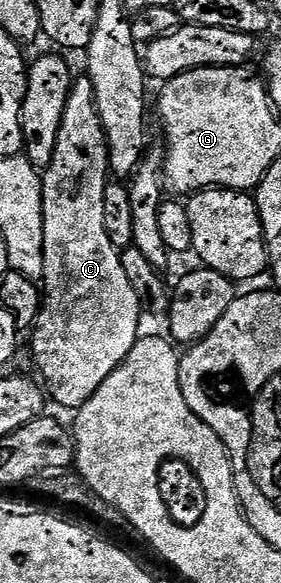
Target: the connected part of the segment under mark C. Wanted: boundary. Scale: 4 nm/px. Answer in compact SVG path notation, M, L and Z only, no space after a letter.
M90 78L74 79L68 103L65 104L64 120L57 136L54 161L42 171L43 180L43 309L39 312L31 338L31 350L39 365L38 377L45 383L46 393L59 406L70 412L78 411L109 380L109 376L129 356L141 337L139 331L139 293L129 284L125 268L121 264L120 247L109 240L105 232L105 188L109 181L111 161L107 136Z

